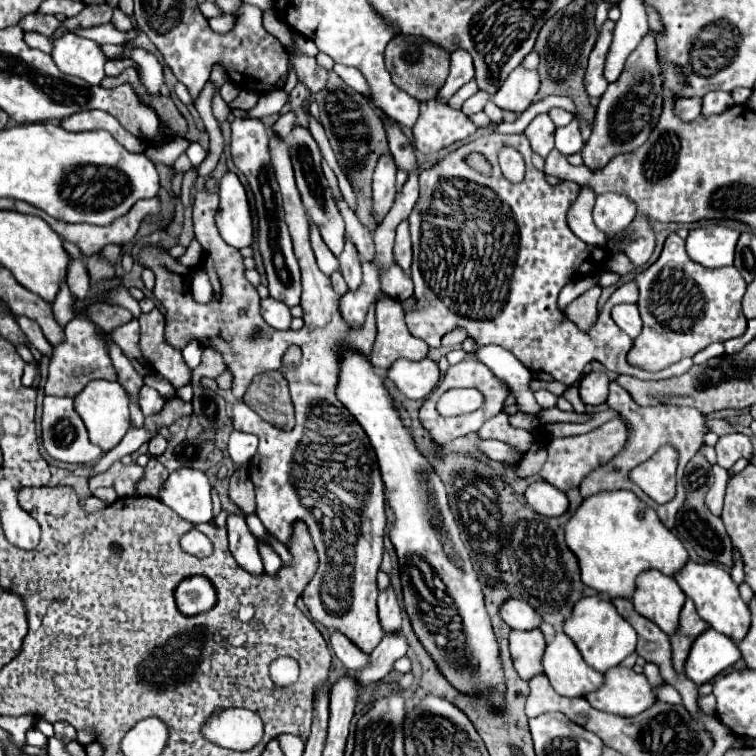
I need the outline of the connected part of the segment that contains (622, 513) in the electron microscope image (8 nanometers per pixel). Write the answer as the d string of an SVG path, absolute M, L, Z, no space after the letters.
M631 491L585 497L565 525L565 541L579 561L583 583L609 597L631 597L641 571L657 569L665 575L675 575L689 559L683 543Z

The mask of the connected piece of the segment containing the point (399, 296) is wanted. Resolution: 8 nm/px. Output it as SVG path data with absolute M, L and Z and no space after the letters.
M391 265L379 271L379 279L381 279L381 291L385 295L389 295L391 299L397 301L405 301L413 295L413 281L411 277L399 269L399 265Z

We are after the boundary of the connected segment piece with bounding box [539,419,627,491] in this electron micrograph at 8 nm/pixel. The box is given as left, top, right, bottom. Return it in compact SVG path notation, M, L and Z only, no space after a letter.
M611 419L605 425L585 433L585 435L573 435L573 437L557 437L547 443L549 459L547 463L539 469L539 477L549 481L561 491L569 491L573 487L579 487L583 477L597 469L601 463L607 463L615 453L619 453L621 445L627 441L627 429L619 419Z

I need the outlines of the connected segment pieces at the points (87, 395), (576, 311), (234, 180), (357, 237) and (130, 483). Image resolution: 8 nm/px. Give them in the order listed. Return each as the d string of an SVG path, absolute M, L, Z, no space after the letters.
M91 381L77 397L75 397L75 411L79 413L79 417L83 419L87 431L89 431L89 439L93 445L99 445L105 453L111 451L115 445L119 445L119 441L123 439L123 435L129 429L129 399L127 393L123 391L123 387L115 381Z
M597 285L591 287L587 293L583 293L573 303L567 305L565 315L575 325L579 325L581 329L589 329L595 323L595 319L597 319L597 301L599 301L599 295L601 295L601 287L597 287Z
M225 173L219 181L219 211L215 225L223 241L235 249L253 243L253 221L247 193L235 173Z
M333 195L333 199L335 199L335 203L337 203L337 207L339 207L339 213L341 213L343 221L345 221L345 233L353 239L353 243L355 243L361 259L375 259L373 233L371 233L365 225L359 223L355 211L347 205L345 197L335 197L335 195Z
M115 461L105 473L89 479L89 489L93 491L99 487L113 487L119 497L135 495L135 485L137 485L135 481L139 481L141 475L143 475L143 467L135 463L123 465L121 461Z

